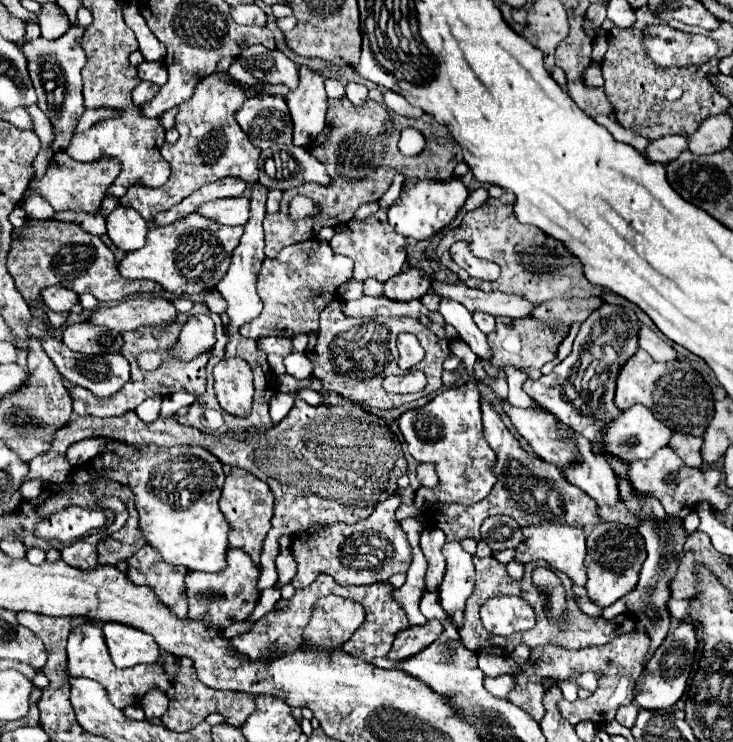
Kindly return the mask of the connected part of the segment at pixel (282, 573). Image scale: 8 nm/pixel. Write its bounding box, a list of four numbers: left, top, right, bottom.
[276,548,296,586]

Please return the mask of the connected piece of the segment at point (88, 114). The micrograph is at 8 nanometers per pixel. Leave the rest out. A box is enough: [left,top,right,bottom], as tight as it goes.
[76,110,104,134]

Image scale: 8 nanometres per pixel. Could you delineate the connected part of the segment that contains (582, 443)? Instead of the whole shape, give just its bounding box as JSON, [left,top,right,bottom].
[562,432,618,508]

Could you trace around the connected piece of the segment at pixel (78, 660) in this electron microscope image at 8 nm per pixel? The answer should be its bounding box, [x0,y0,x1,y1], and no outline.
[68,620,180,710]

